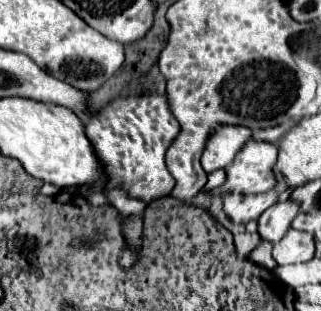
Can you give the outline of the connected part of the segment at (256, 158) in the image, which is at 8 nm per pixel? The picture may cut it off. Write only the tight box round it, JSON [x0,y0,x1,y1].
[217,137,281,193]

